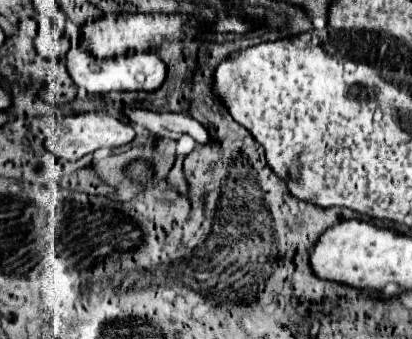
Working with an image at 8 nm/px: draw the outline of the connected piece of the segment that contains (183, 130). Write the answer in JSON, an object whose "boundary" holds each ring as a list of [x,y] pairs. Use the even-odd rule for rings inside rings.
{"boundary":[[[130,110],[126,114],[132,122],[168,140],[180,140],[182,136],[192,136],[198,144],[212,144],[214,140],[214,136],[210,136],[210,132],[198,120],[186,114],[154,114],[148,110]]]}

